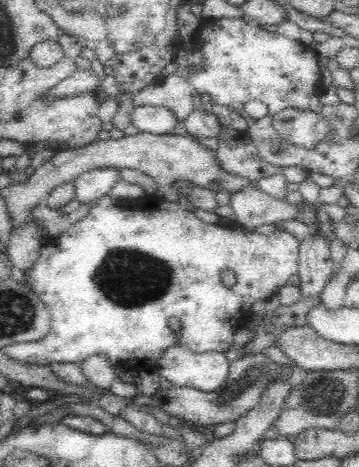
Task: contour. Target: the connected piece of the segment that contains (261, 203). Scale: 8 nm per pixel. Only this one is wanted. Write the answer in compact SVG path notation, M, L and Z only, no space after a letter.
M244 187L230 193L229 206L236 215L235 224L246 231L256 231L262 225L274 225L280 221L296 220L312 230L321 224L315 210L321 205L302 203L295 197L280 200L268 196L256 187Z

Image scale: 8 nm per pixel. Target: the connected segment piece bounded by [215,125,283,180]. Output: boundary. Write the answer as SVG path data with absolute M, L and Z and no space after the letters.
M221 125L217 139L219 147L215 150L216 156L226 172L250 180L283 172L283 167L274 166L260 158L257 146L246 131L235 131Z

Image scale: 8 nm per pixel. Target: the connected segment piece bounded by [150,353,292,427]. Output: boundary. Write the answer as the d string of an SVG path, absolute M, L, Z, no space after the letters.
M248 353L233 361L229 361L229 373L225 383L212 392L204 392L192 387L172 385L169 388L159 387L151 396L150 405L165 411L168 415L190 421L196 425L216 426L226 421L237 421L244 416L250 408L256 408L260 402L262 390L274 380L288 379L291 374L290 367L280 365L266 357L264 353Z

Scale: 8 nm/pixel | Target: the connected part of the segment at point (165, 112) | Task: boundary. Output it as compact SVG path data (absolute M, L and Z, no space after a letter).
M135 106L130 114L131 124L139 132L149 132L155 135L173 133L174 127L181 122L174 113L163 106Z

